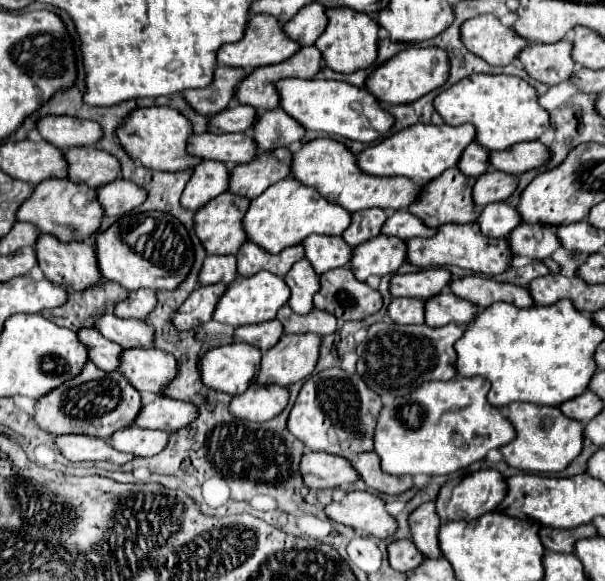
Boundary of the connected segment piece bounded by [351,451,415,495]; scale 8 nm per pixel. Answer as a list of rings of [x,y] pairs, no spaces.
[[[359,453],[359,457],[355,457],[351,461],[357,469],[357,473],[361,475],[361,479],[375,491],[385,493],[385,495],[401,495],[403,491],[415,487],[413,485],[413,477],[395,477],[389,475],[381,469],[381,459],[377,453]]]

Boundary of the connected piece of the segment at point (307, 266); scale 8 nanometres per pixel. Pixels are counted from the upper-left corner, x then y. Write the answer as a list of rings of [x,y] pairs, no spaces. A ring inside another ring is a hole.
[[[307,259],[297,261],[291,267],[291,273],[285,275],[285,283],[291,289],[289,307],[299,315],[307,315],[313,309],[313,295],[321,287],[319,275],[313,271],[311,263]]]

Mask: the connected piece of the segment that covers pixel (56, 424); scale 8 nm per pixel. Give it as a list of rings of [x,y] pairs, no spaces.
[[[87,363],[79,377],[51,391],[49,397],[41,397],[37,401],[35,421],[41,429],[53,435],[83,433],[107,439],[115,431],[131,427],[139,411],[141,411],[141,395],[119,371],[107,373],[93,363]]]

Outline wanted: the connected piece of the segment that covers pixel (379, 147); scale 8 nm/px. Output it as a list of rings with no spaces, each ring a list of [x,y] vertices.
[[[413,125],[405,131],[399,131],[391,137],[381,139],[379,143],[367,147],[359,157],[359,167],[365,173],[371,175],[383,175],[383,177],[407,177],[419,185],[429,183],[437,179],[443,171],[457,167],[465,147],[475,141],[475,127],[473,125],[461,125],[461,127],[449,127],[449,125]]]

